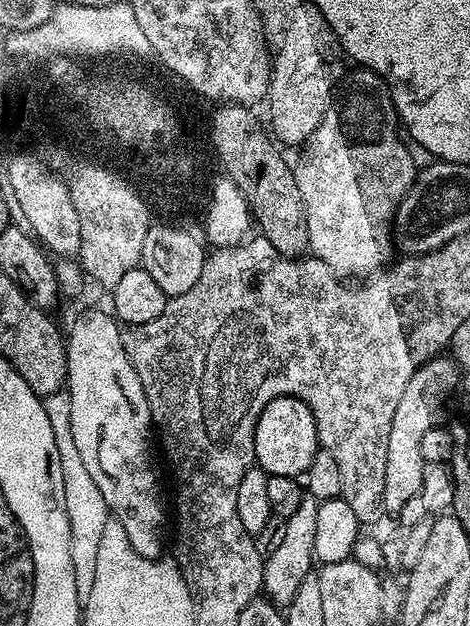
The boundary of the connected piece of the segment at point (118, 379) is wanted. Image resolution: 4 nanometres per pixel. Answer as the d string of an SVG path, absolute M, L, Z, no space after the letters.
M91 309L88 313L83 313L71 325L71 337L66 338L67 346L67 383L65 392L71 400L71 426L73 427L73 443L77 443L77 451L81 455L81 463L83 464L82 472L87 473L90 484L97 491L101 491L101 499L105 499L110 516L121 523L121 527L125 527L125 535L129 535L129 541L136 552L143 557L155 559L160 556L159 553L159 537L158 533L163 529L163 497L159 494L159 477L155 474L155 469L151 466L151 433L153 437L153 422L151 419L151 408L147 402L145 391L141 387L141 379L137 379L137 371L133 371L133 367L129 363L129 359L125 355L125 347L123 346L123 333L118 320L110 312L102 313L99 309Z

